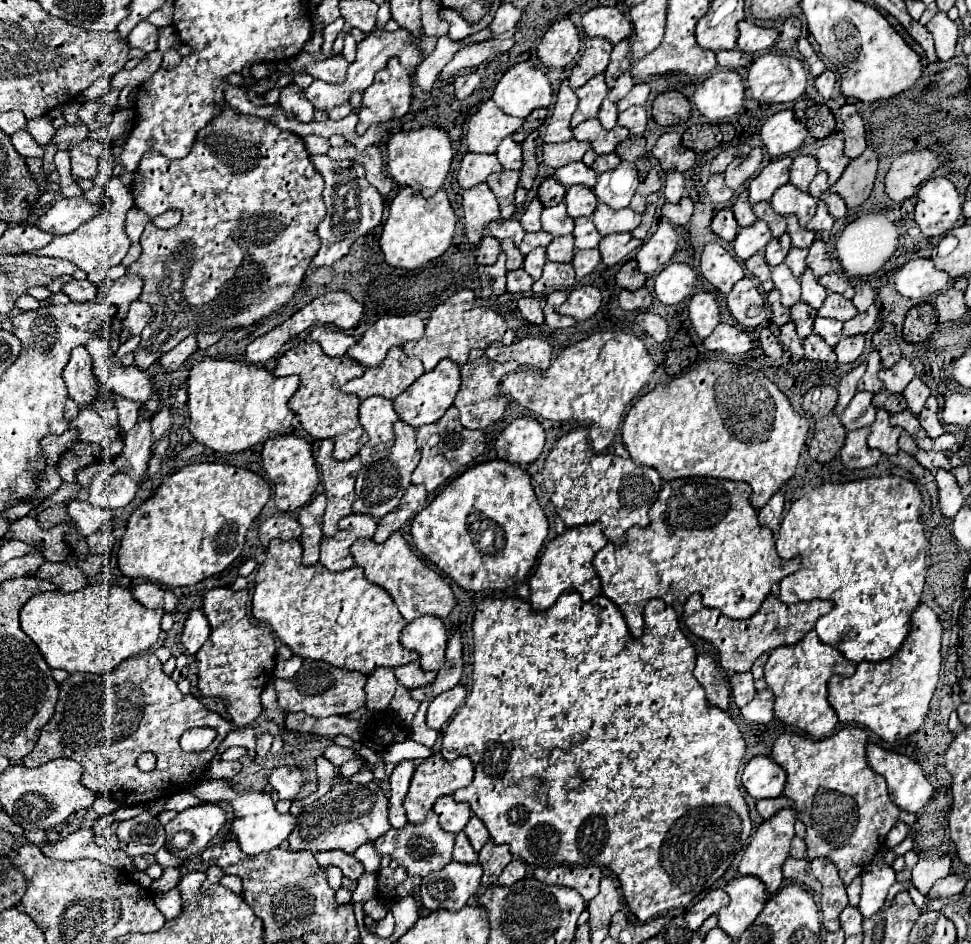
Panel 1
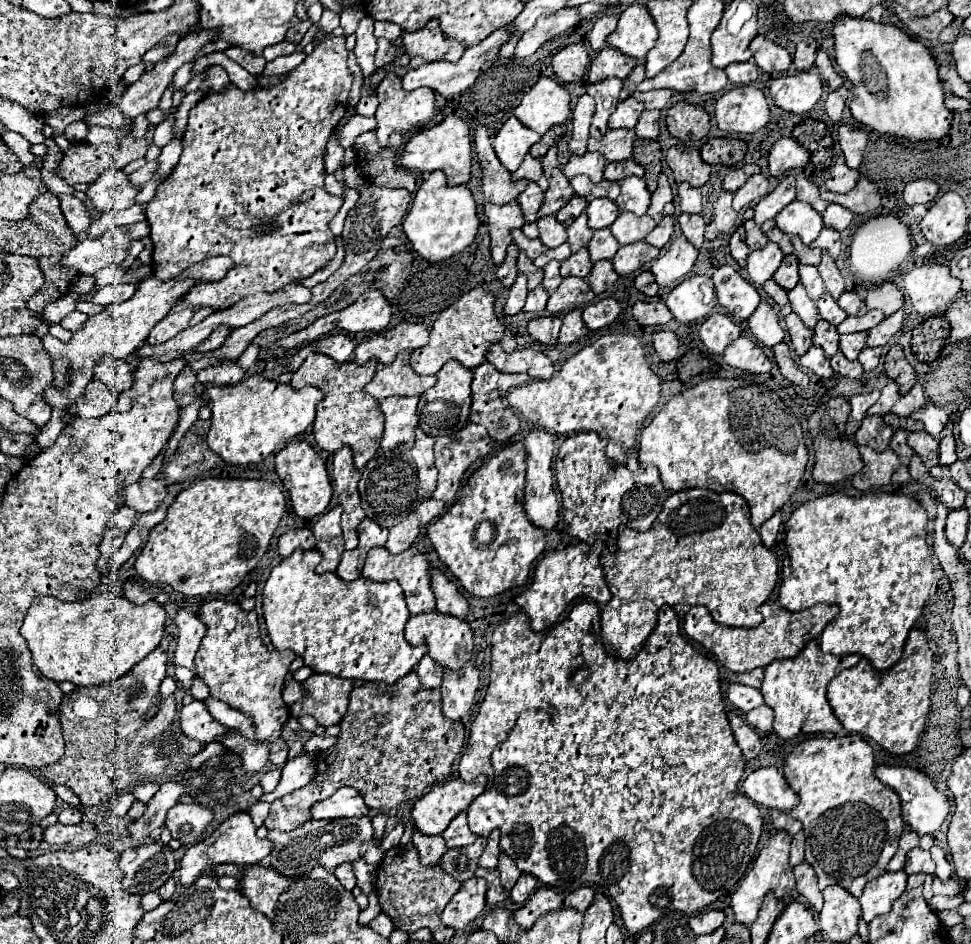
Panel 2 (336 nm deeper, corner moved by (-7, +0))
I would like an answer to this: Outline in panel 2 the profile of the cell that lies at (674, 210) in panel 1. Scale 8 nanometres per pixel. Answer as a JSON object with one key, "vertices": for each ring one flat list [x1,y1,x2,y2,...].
{"vertices":[[679,214,679,226,681,226,685,238,695,248,701,248,701,244,703,244,703,232,705,232,703,218,699,214]]}

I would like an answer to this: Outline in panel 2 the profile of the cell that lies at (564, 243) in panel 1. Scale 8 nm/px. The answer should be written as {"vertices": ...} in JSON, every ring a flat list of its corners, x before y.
{"vertices":[[581,248,579,252,571,254,567,260,561,262,561,276,579,276,579,278,585,278,589,272,591,272,593,264,589,260,589,252,587,248]]}

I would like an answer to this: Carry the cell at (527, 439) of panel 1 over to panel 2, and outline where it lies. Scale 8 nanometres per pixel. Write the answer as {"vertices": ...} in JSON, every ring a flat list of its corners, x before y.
{"vertices":[[535,430,525,436,523,446,527,454,527,482,525,482,525,498,523,498,523,508,529,516,529,520,543,528,551,530,557,522,557,512,559,512,559,502,553,492,553,472,551,472,551,458,553,458,553,434]]}

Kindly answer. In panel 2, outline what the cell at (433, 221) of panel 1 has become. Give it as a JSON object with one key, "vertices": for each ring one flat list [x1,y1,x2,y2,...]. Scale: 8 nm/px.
{"vertices":[[435,170,415,192,411,210,403,222,403,232,419,256,423,256,427,262,441,262,463,252,475,240,477,226,477,206,471,192,465,186,447,186,443,172]]}

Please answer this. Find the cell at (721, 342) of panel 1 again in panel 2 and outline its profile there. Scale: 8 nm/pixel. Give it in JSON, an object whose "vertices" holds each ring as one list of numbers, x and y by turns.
{"vertices":[[739,336,739,340,733,340,733,344,725,348,723,358,729,366,745,372,761,374,771,370,771,360,763,352,763,348,745,336]]}

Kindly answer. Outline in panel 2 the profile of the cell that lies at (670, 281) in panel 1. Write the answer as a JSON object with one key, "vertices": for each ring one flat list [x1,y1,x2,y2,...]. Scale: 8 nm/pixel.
{"vertices":[[709,276,685,278,669,292,665,304,671,310,671,314,683,324,707,318,717,304,711,278]]}

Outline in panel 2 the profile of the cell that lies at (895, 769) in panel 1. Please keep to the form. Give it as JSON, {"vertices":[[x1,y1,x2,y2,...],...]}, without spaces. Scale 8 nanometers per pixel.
{"vertices":[[881,764,881,766,877,766,875,776,877,776,883,784,887,784,889,788,893,788,893,790,899,794,903,820,905,820,911,828,915,828,915,832,917,832,919,836,923,836,923,834,933,834,935,830,941,828,941,824,943,824,943,820,947,818,951,806,949,806,949,800,945,798,945,794,941,794,941,792,931,784,931,780,929,780,923,772,919,772,919,770,915,770,915,768,885,766,885,764]]}

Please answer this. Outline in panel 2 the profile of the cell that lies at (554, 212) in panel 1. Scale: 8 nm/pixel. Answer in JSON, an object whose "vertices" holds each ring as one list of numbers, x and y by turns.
{"vertices":[[579,214,569,226,567,226,567,244,571,246,573,252,577,252,579,248,587,246,587,242,591,240,593,230,587,226,587,214]]}

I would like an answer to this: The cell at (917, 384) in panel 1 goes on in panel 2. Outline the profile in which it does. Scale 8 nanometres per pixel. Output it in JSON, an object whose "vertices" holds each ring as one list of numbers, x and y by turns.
{"vertices":[[925,404,923,408,911,412,911,418,913,418,913,420,921,420,921,422,925,424,925,430,927,430,929,434,937,434,937,436,941,434,943,426,945,426,947,420,949,420,949,416,945,414,945,410,939,408,939,406,935,406,935,404]]}

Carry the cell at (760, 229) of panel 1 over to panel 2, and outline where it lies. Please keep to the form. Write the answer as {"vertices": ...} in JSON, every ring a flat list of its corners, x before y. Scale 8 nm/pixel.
{"vertices":[[767,242,763,248,753,250,747,256,747,272,749,272,751,282,761,286,767,278,775,274,781,260,783,260,783,252,775,242]]}

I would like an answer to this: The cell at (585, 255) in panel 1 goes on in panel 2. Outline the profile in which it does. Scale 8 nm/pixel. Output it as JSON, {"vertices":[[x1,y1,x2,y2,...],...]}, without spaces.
{"vertices":[[599,260,599,262,595,262,595,264,593,264,593,270,591,270,589,276,587,276,587,280,589,280,589,284,591,284,591,290,593,290,595,294,605,292,607,286,613,284,617,278,619,278,619,274,615,272,611,260]]}

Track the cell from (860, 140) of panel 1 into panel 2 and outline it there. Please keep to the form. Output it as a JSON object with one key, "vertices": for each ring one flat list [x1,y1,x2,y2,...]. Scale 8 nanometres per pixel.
{"vertices":[[839,124,839,146,843,150,849,168,859,168,863,150,867,146,867,134,851,124]]}

